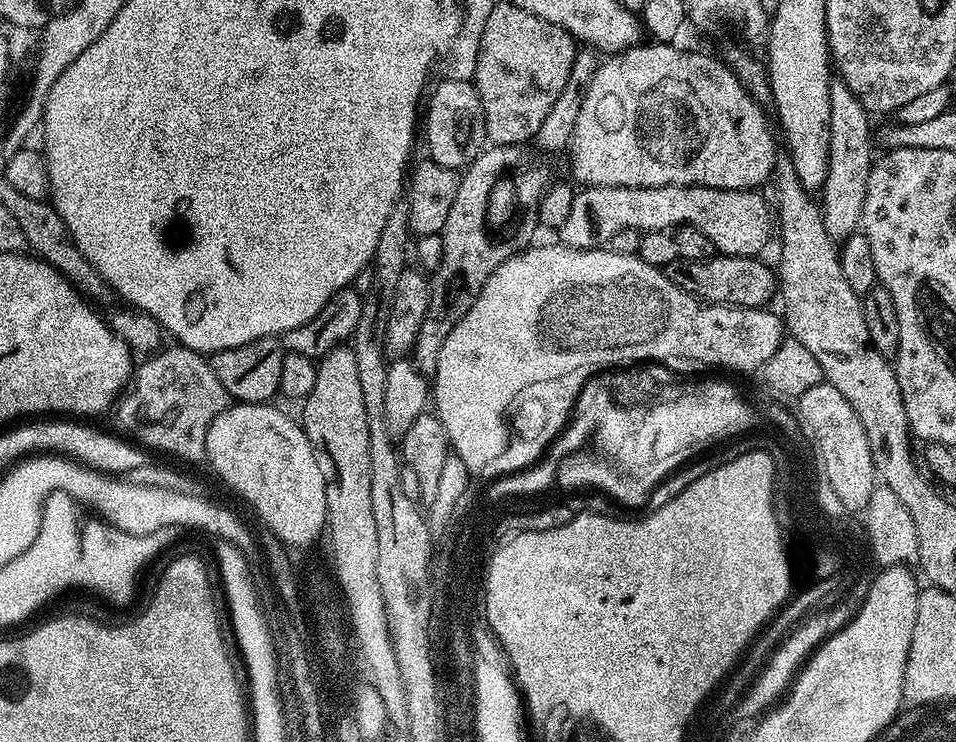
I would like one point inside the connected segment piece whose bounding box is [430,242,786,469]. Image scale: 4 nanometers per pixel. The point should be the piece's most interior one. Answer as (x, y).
(546, 310)

